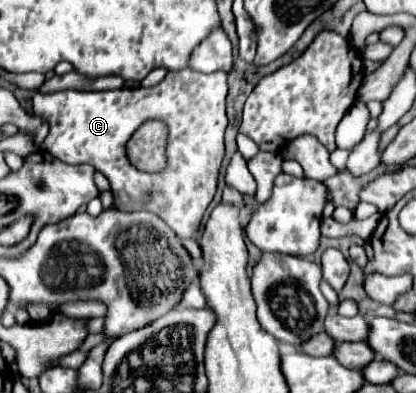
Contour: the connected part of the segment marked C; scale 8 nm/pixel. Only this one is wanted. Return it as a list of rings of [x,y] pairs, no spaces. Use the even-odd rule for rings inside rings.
[[[182,69],[182,71],[170,71],[162,83],[150,87],[150,89],[116,89],[116,91],[76,91],[76,89],[66,89],[66,91],[56,91],[56,93],[40,93],[36,91],[34,93],[34,99],[32,99],[32,113],[44,117],[48,123],[50,123],[50,133],[44,141],[44,149],[50,151],[54,157],[62,159],[64,163],[90,163],[94,165],[100,173],[106,175],[106,179],[110,181],[112,185],[112,193],[116,197],[116,203],[114,207],[120,209],[120,211],[150,211],[154,215],[158,215],[160,219],[164,219],[164,223],[168,223],[168,227],[172,227],[172,231],[180,237],[180,239],[186,239],[186,237],[192,237],[192,233],[198,229],[200,221],[202,221],[202,215],[206,211],[206,207],[210,205],[214,193],[216,193],[216,187],[218,187],[218,169],[220,169],[220,163],[224,159],[224,131],[226,131],[226,125],[228,125],[228,119],[226,119],[226,93],[228,93],[228,85],[226,85],[226,75],[224,73],[212,73],[212,75],[204,75],[204,73],[198,73],[194,69]],[[148,119],[160,119],[168,125],[170,133],[168,133],[168,167],[166,171],[162,173],[142,173],[138,171],[136,167],[130,165],[130,161],[126,159],[126,151],[124,151],[124,143],[130,139],[130,135],[134,133],[134,129],[138,129],[144,121]]]

